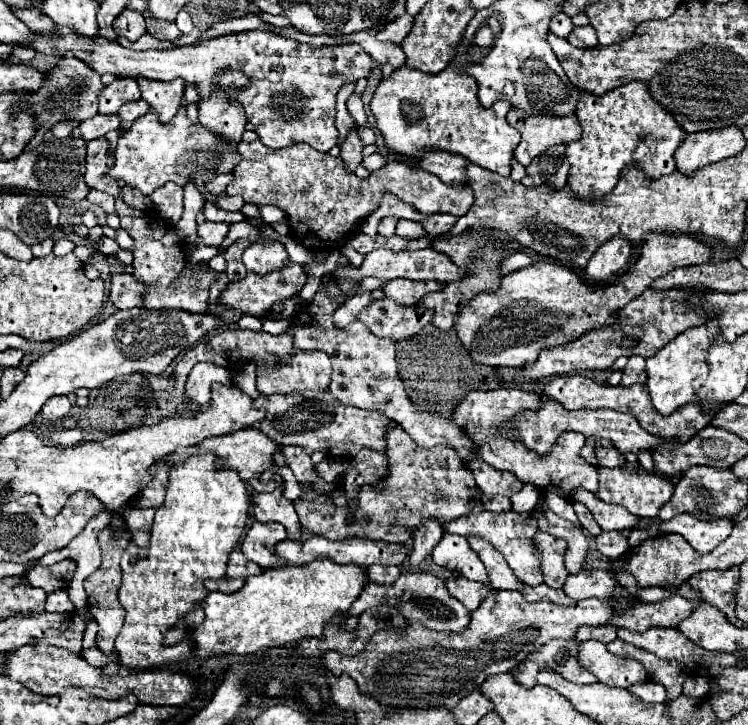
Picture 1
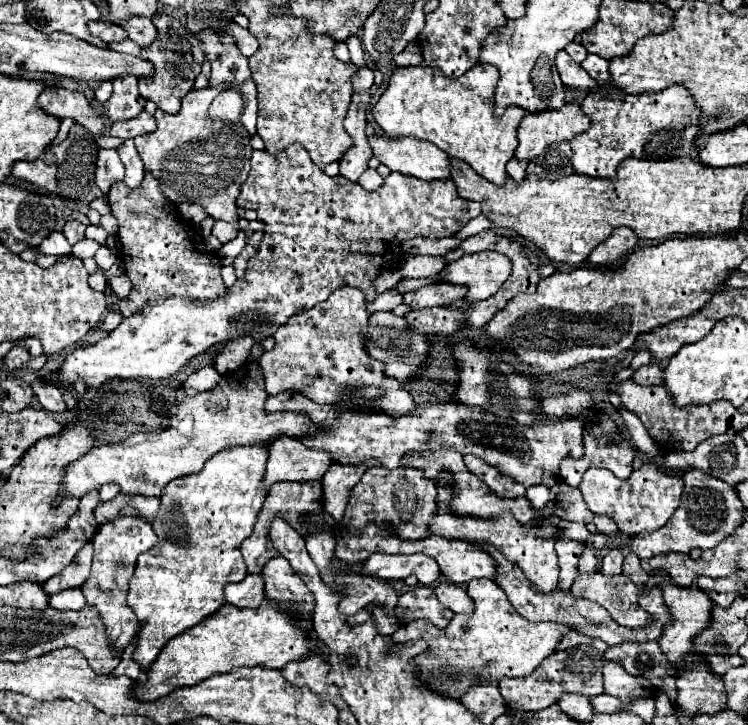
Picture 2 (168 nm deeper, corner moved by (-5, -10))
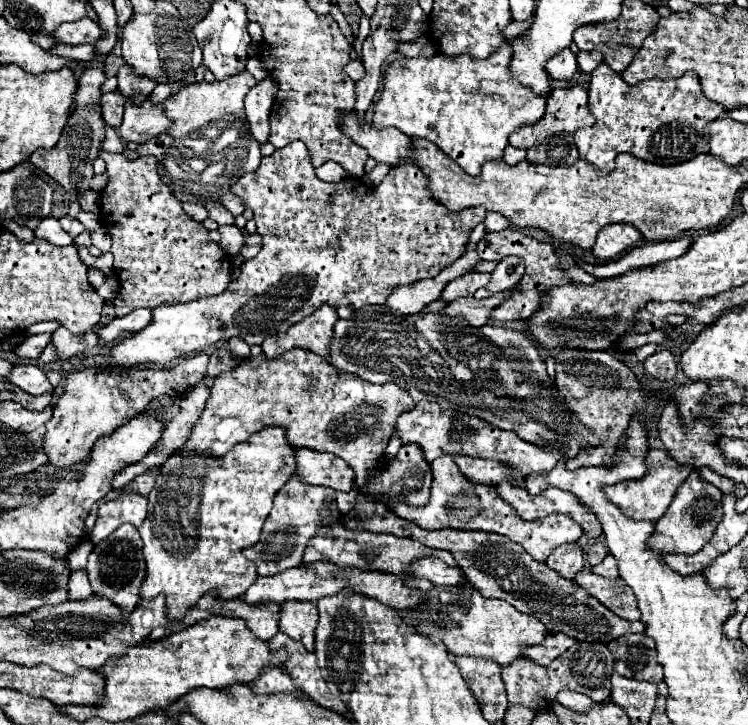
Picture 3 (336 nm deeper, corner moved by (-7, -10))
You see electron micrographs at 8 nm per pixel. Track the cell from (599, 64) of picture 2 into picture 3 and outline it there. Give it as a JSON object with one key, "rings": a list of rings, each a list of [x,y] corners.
{"rings":[[[601,64],[591,74],[589,84],[589,110],[595,116],[593,128],[581,128],[575,132],[575,144],[579,156],[595,164],[601,174],[609,174],[615,166],[615,158],[621,152],[633,154],[645,162],[655,164],[681,164],[699,154],[709,154],[709,122],[727,116],[727,108],[711,102],[699,84],[695,72],[685,72],[673,80],[645,80],[637,86],[629,86],[623,78]]]}

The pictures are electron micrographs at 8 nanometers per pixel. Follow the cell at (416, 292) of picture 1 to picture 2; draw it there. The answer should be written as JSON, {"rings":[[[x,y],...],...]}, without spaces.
{"rings":[[[435,282],[415,292],[403,294],[403,304],[407,304],[411,310],[421,310],[421,308],[433,308],[433,306],[449,306],[453,300],[463,296],[465,296],[465,288],[449,282]]]}

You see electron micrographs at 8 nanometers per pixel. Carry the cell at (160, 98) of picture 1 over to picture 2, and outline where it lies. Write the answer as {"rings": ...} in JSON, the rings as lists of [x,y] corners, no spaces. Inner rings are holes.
{"rings":[[[155,14],[153,22],[159,30],[159,38],[143,50],[141,58],[149,58],[153,60],[155,68],[157,68],[157,80],[139,80],[139,92],[145,100],[153,100],[157,104],[157,108],[161,108],[167,114],[175,114],[181,108],[181,100],[183,96],[193,88],[193,80],[195,74],[191,72],[191,44],[185,40],[185,28],[181,26],[181,22],[169,18],[167,14]],[[183,60],[187,60],[187,64],[183,64]]]}

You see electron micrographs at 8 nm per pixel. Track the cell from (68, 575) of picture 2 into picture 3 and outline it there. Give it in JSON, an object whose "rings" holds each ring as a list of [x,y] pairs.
{"rings":[[[83,542],[83,544],[79,544],[79,548],[75,548],[75,550],[69,552],[67,558],[69,558],[69,564],[71,564],[71,572],[79,570],[79,568],[85,568],[87,556],[91,554],[91,548],[93,548],[91,542]]]}

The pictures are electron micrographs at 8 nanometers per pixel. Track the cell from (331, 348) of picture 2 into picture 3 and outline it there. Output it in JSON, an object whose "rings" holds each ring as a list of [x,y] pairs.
{"rings":[[[325,304],[311,316],[291,326],[285,334],[269,336],[261,348],[267,358],[275,358],[291,348],[307,348],[315,354],[321,354],[327,360],[327,348],[331,342],[331,328],[335,320],[339,320],[335,316],[335,310]]]}

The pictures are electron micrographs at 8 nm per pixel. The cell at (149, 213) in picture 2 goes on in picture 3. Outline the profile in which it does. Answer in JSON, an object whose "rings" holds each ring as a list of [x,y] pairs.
{"rings":[[[99,154],[107,162],[107,176],[109,182],[101,192],[101,210],[99,218],[101,224],[113,238],[111,254],[115,256],[113,268],[117,278],[121,280],[119,296],[115,298],[115,314],[125,316],[135,308],[157,308],[161,304],[177,304],[177,302],[191,302],[205,296],[221,294],[231,282],[231,260],[219,248],[217,242],[209,238],[209,230],[203,224],[189,218],[181,202],[171,194],[171,190],[161,182],[157,174],[157,158],[137,158],[127,160],[123,154]]]}

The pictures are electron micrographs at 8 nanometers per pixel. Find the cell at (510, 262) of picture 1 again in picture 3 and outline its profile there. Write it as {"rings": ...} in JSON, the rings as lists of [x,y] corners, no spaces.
{"rings":[[[573,266],[573,268],[565,270],[565,274],[567,274],[573,282],[585,282],[585,284],[595,284],[595,282],[597,282],[595,276],[587,274],[587,272],[585,272],[583,268],[579,268],[579,266]]]}

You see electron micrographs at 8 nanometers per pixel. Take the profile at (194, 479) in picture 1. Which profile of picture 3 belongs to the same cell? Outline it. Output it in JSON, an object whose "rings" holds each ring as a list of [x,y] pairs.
{"rings":[[[269,426],[269,428],[263,428],[255,434],[249,436],[247,442],[243,444],[237,444],[233,450],[229,450],[225,456],[169,456],[161,468],[159,468],[159,476],[157,476],[157,482],[153,486],[153,490],[149,492],[149,510],[147,510],[147,518],[143,520],[143,524],[139,526],[139,534],[143,538],[143,554],[145,554],[145,562],[147,562],[147,578],[141,586],[141,598],[145,600],[151,600],[159,594],[163,594],[167,598],[167,616],[169,616],[169,622],[177,622],[185,616],[185,612],[197,604],[197,600],[205,594],[205,592],[211,592],[211,590],[217,590],[219,598],[221,600],[229,600],[229,598],[235,598],[235,596],[241,596],[245,594],[245,590],[257,580],[257,568],[255,564],[251,564],[251,560],[247,560],[243,556],[243,550],[257,544],[259,542],[259,534],[261,534],[261,528],[263,528],[263,522],[265,518],[269,516],[271,512],[271,506],[273,506],[273,496],[277,494],[277,490],[281,486],[285,486],[285,482],[295,474],[295,452],[291,448],[291,444],[287,442],[287,436],[285,436],[285,428],[283,426]]]}

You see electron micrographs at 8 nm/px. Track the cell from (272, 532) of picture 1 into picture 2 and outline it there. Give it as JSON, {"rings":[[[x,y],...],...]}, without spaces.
{"rings":[[[283,554],[267,560],[261,572],[265,580],[265,594],[271,600],[277,600],[281,608],[293,608],[301,612],[301,626],[311,630],[313,614],[313,594],[305,588],[303,580],[293,572],[289,560]]]}

